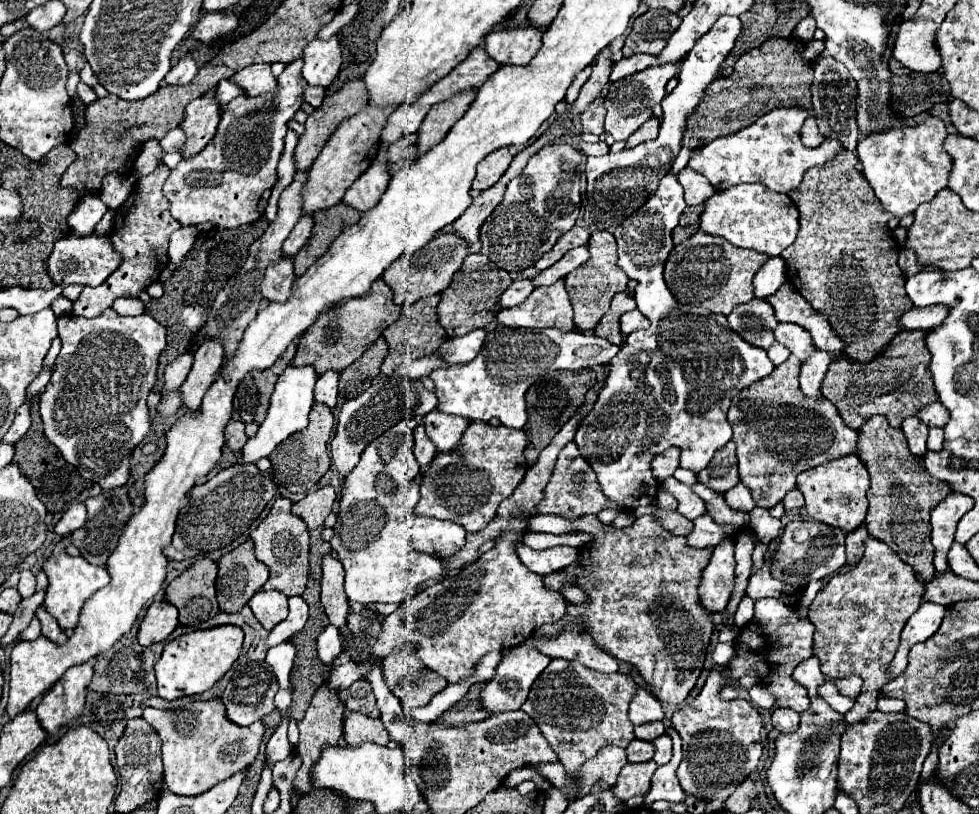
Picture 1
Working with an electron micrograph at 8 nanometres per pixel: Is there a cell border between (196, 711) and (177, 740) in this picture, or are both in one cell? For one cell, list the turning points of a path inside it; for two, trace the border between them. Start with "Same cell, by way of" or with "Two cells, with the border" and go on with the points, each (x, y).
Same cell, by way of (181, 723)

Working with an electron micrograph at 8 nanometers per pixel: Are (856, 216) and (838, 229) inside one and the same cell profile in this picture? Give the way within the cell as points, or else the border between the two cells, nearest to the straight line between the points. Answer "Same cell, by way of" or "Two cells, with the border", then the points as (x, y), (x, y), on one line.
Same cell, by way of (848, 226)

